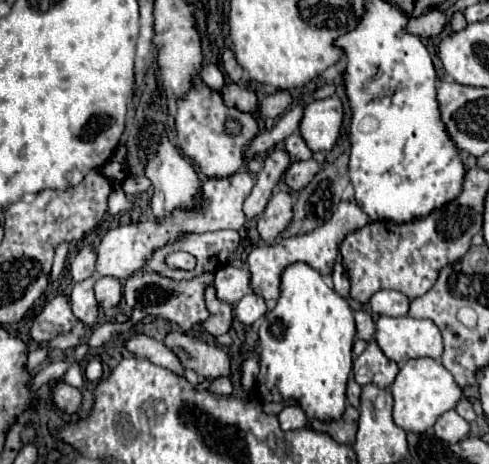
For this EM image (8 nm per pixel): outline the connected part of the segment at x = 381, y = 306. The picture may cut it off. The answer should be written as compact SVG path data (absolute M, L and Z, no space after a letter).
M378 291L370 297L370 309L378 315L402 317L408 315L408 297L398 291Z

